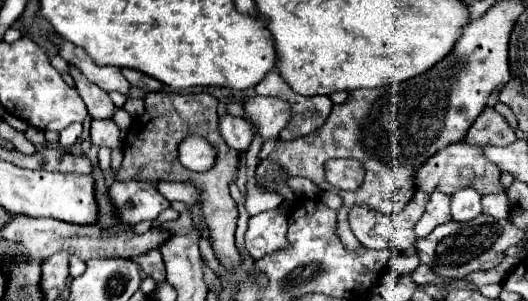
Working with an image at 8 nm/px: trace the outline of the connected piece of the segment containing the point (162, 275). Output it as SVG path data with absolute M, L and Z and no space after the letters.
M156 249L156 251L150 251L148 255L142 255L142 257L134 257L134 261L144 269L144 273L148 277L152 277L154 281L164 281L166 279L166 269L164 269L164 261L162 261L162 253Z

